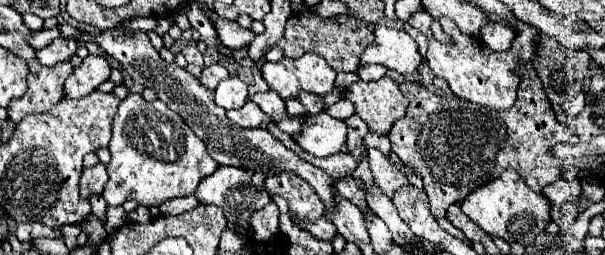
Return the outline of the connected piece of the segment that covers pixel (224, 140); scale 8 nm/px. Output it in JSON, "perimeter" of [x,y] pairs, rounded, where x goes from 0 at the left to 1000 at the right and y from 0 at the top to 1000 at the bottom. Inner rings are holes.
{"perimeter":[[[136,114],[129,161],[136,161],[136,169],[155,161],[172,208],[188,224],[221,318],[235,325],[238,341],[255,349],[261,388],[271,396],[288,443],[294,443],[307,475],[307,490],[340,561],[350,624],[360,647],[383,647],[383,655],[397,655],[397,663],[407,663],[407,671],[430,671],[440,694],[453,686],[453,678],[466,678],[466,671],[486,671],[489,686],[506,702],[522,741],[522,757],[532,780],[539,827],[549,827],[555,812],[555,796],[552,796],[552,718],[555,718],[552,694],[545,694],[529,655],[519,655],[516,639],[502,631],[486,592],[473,584],[446,514],[400,506],[400,498],[387,490],[374,459],[374,435],[354,404],[354,365],[344,357],[307,271],[294,263],[291,247],[278,255],[261,216],[261,200],[251,184],[251,169],[248,169],[248,153],[245,153],[245,137],[238,122],[182,114],[182,122],[149,129],[149,122]]]}

